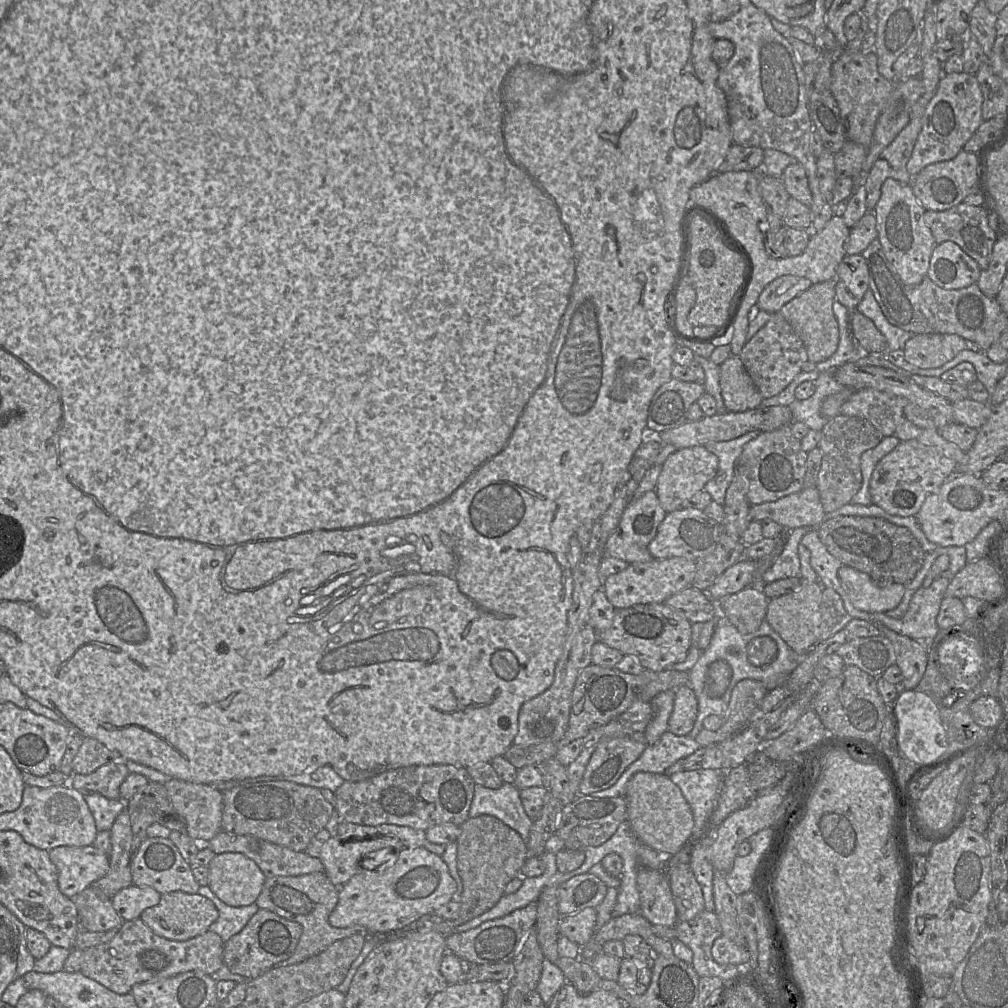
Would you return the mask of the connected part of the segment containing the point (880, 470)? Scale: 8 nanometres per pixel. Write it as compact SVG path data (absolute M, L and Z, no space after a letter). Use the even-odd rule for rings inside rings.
M918 440L901 441L877 463L870 480L871 501L889 514L915 516L925 499L957 472L957 466L933 446Z

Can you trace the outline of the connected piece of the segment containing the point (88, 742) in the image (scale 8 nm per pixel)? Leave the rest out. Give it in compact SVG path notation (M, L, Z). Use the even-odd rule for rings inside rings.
M85 737L73 759L73 771L76 774L87 775L103 765L121 760L123 758L118 751L109 750L95 738Z

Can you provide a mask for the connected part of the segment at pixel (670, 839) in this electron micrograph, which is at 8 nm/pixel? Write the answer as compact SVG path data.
M637 772L625 790L627 820L634 835L663 857L678 852L691 839L694 818L681 789L664 773Z

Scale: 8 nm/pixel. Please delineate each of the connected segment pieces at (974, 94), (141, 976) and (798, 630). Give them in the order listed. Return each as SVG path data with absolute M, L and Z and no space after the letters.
M965 72L946 73L941 78L936 94L928 103L923 116L922 130L915 143L913 152L907 162L907 170L911 176L919 174L926 166L942 161L948 161L963 150L965 143L972 137L982 124L983 94L980 84L973 74Z
M138 918L124 921L110 941L84 950L80 972L117 994L128 994L138 983L155 982L184 972L214 976L224 964L224 943L211 930L185 941L166 939L156 935Z
M801 582L801 586L788 594L768 601L766 619L781 638L799 655L804 656L818 643L821 623L821 582Z

